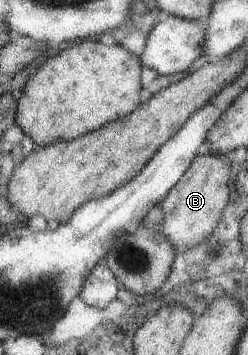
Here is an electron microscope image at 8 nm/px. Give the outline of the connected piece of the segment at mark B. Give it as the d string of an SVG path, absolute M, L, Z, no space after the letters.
M201 149L180 179L164 193L164 197L158 202L158 207L162 211L162 233L164 239L172 245L174 254L198 245L202 239L212 234L222 209L228 205L229 173L230 163L226 157L212 155Z

